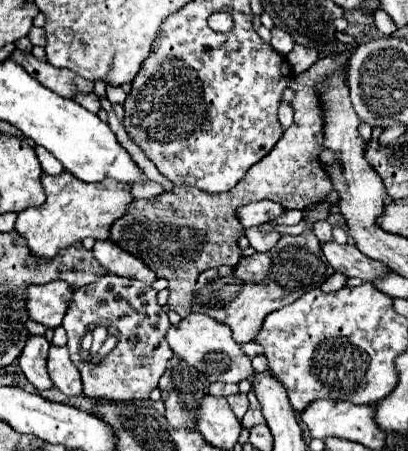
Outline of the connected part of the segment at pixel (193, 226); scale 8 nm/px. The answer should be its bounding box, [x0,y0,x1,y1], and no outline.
[109,48,353,318]

